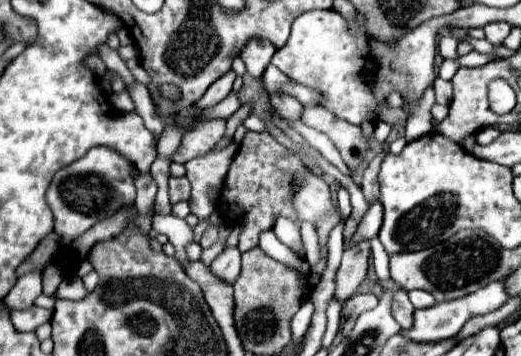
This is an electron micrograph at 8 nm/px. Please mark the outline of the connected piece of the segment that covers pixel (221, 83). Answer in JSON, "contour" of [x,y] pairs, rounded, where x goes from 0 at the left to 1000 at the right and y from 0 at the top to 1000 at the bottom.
{"contour":[[[440,199],[440,205],[432,205],[428,216],[420,216],[420,222],[397,250],[397,261],[374,289],[374,301],[397,306],[397,301],[409,301],[409,295],[417,295],[420,284],[428,284],[428,278],[443,261],[443,244],[447,244],[451,216],[455,216],[451,199]]]}

